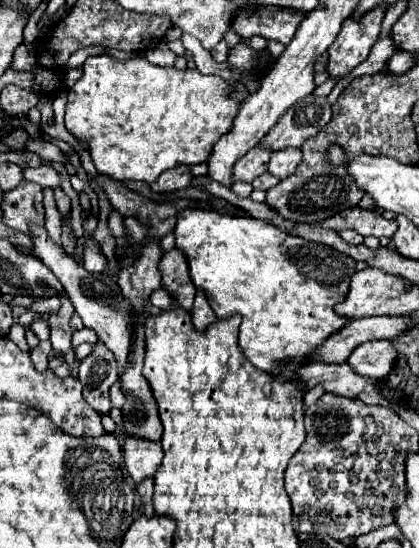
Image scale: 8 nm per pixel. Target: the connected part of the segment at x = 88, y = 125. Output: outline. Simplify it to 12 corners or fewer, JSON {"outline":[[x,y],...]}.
{"outline":[[87,57],[65,127],[153,183],[207,161],[239,103],[217,75]]}

